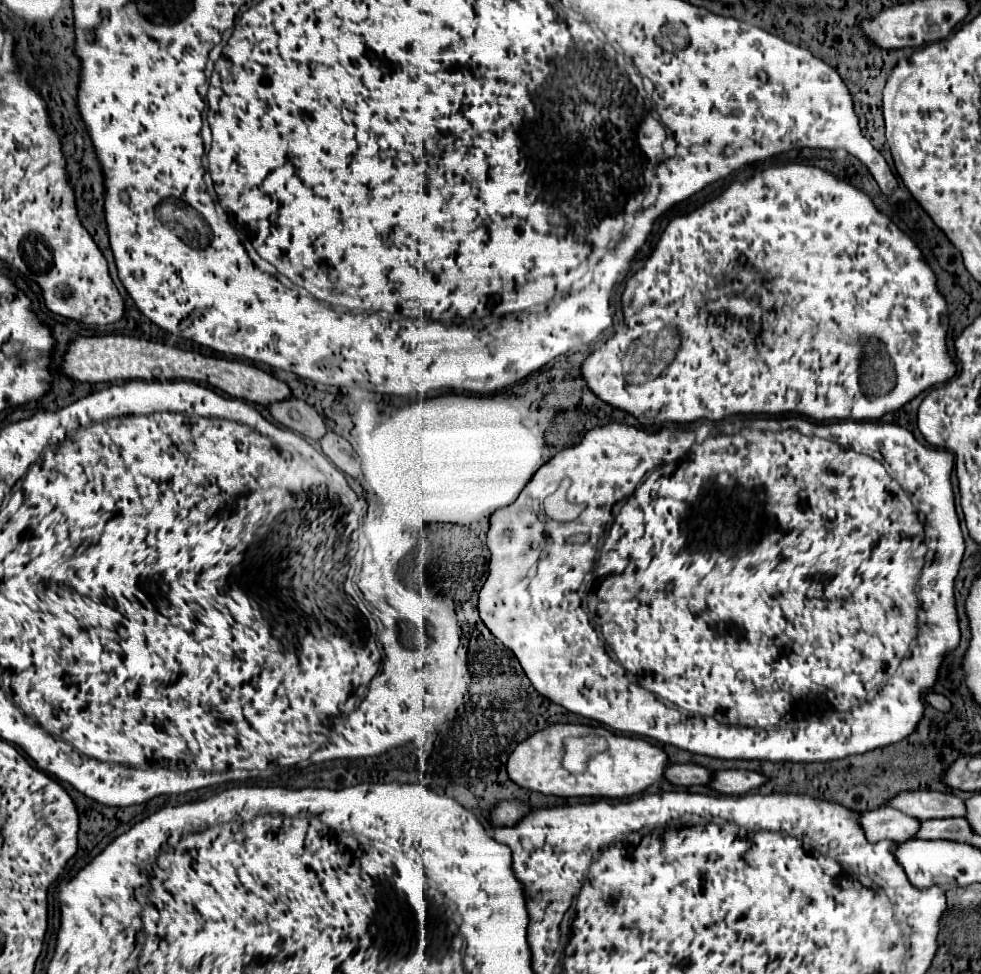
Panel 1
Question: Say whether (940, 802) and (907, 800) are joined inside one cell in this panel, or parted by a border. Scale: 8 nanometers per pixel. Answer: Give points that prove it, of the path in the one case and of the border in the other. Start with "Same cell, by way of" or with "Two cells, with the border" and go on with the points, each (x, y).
Same cell, by way of (935, 810)

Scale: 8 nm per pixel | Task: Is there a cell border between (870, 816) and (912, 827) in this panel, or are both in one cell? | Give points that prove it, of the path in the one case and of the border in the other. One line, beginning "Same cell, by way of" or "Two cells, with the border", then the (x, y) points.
Same cell, by way of (897, 817)

